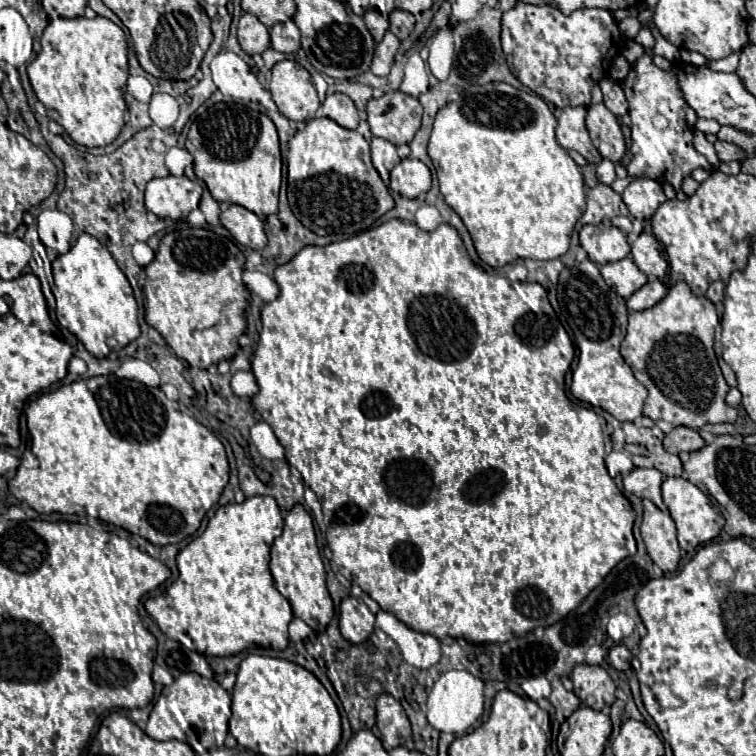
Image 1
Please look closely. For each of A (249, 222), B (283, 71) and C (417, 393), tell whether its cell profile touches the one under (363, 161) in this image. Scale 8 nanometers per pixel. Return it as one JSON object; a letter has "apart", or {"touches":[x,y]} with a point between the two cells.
{"A":"apart","B":{"touches":[310,119]},"C":{"touches":[361,231]}}

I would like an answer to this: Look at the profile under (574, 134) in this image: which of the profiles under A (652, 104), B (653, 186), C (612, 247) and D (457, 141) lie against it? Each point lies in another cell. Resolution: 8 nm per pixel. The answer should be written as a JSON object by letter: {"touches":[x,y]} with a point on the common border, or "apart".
{"A":"apart","B":"apart","C":"apart","D":{"touches":[556,138]}}

